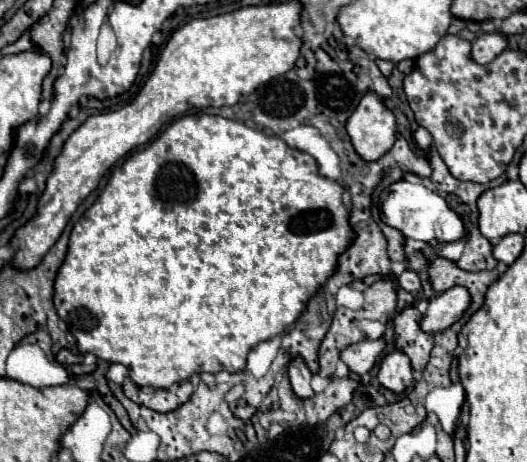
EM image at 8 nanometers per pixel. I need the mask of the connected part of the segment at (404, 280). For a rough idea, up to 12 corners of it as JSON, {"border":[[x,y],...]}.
{"border":[[412,270],[398,276],[400,288],[422,292],[420,278]]}

